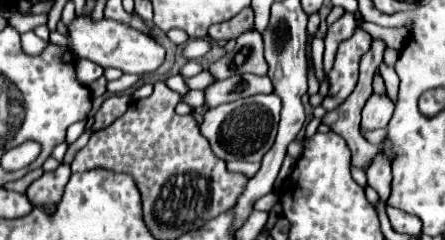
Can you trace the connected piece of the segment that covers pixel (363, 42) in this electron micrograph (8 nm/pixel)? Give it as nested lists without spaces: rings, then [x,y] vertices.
[[[355,28],[353,36],[339,44],[333,70],[329,72],[331,88],[325,100],[321,102],[321,106],[327,112],[335,110],[353,92],[359,74],[359,60],[369,46],[371,46],[371,36],[363,28]]]

